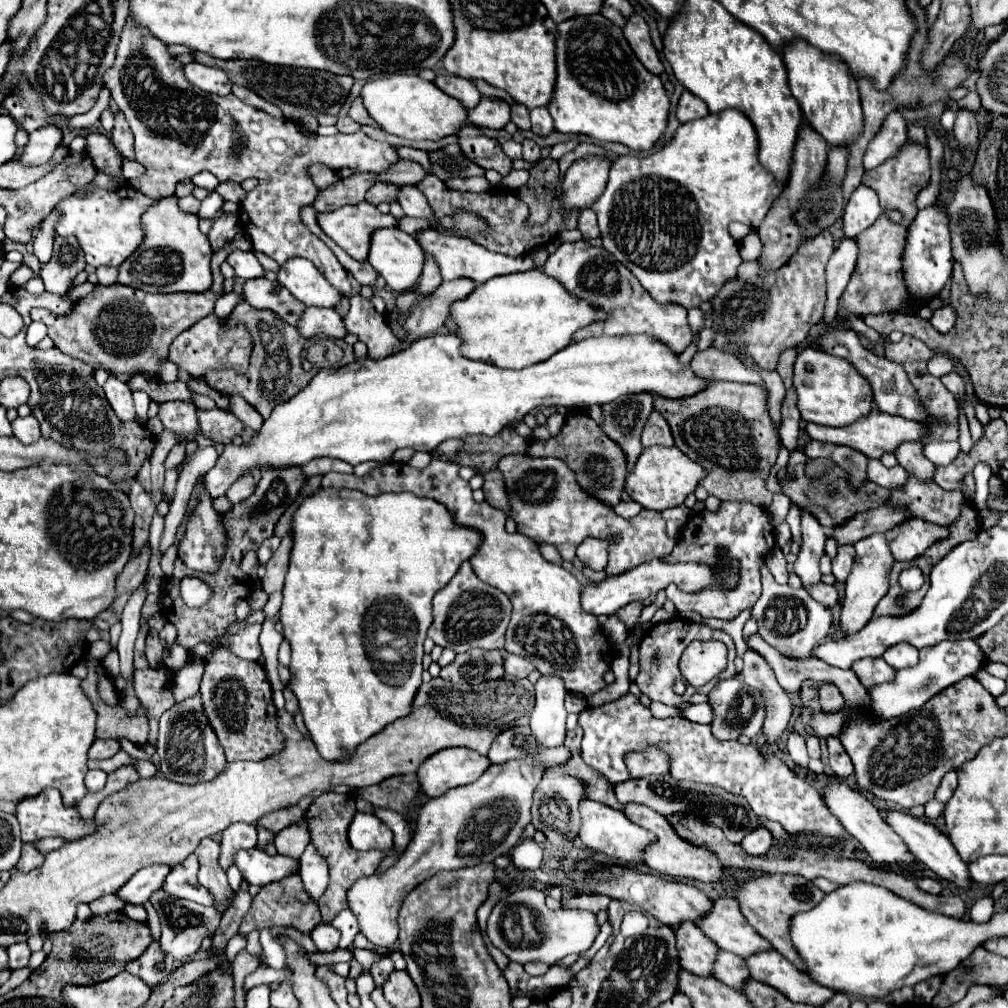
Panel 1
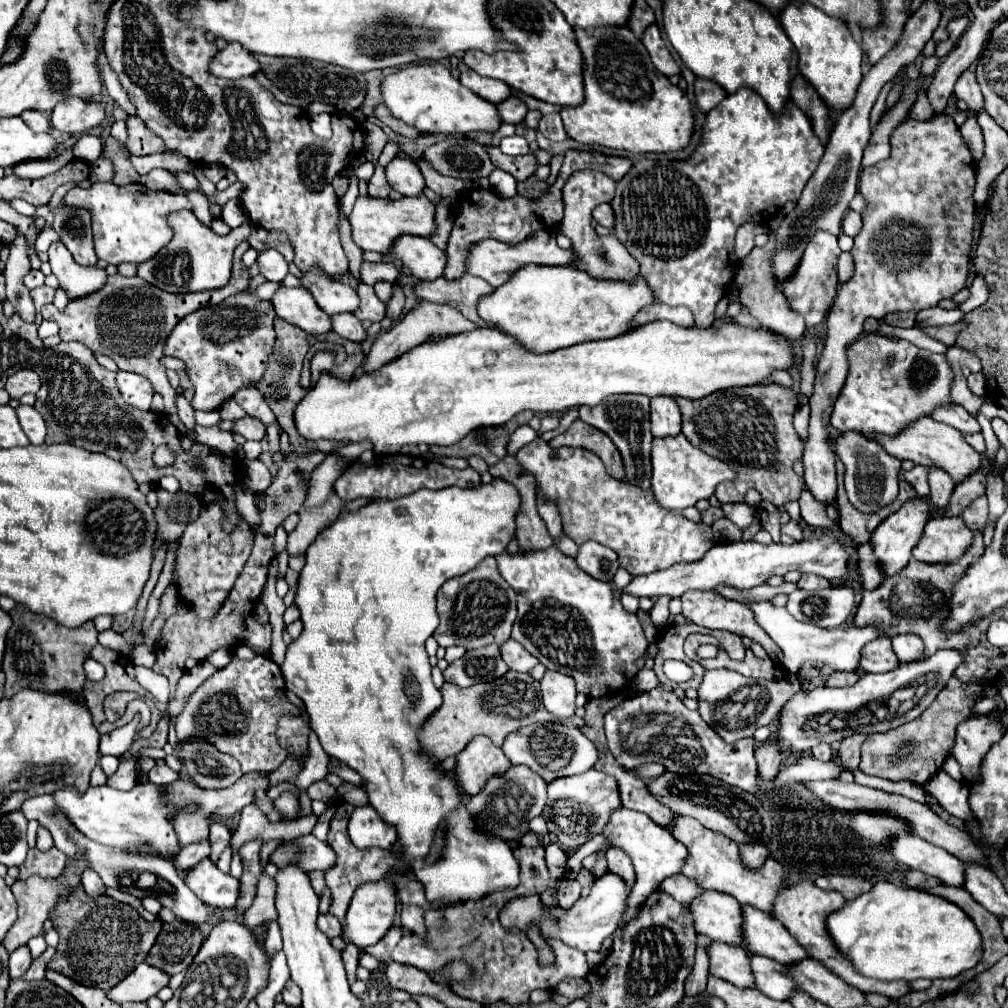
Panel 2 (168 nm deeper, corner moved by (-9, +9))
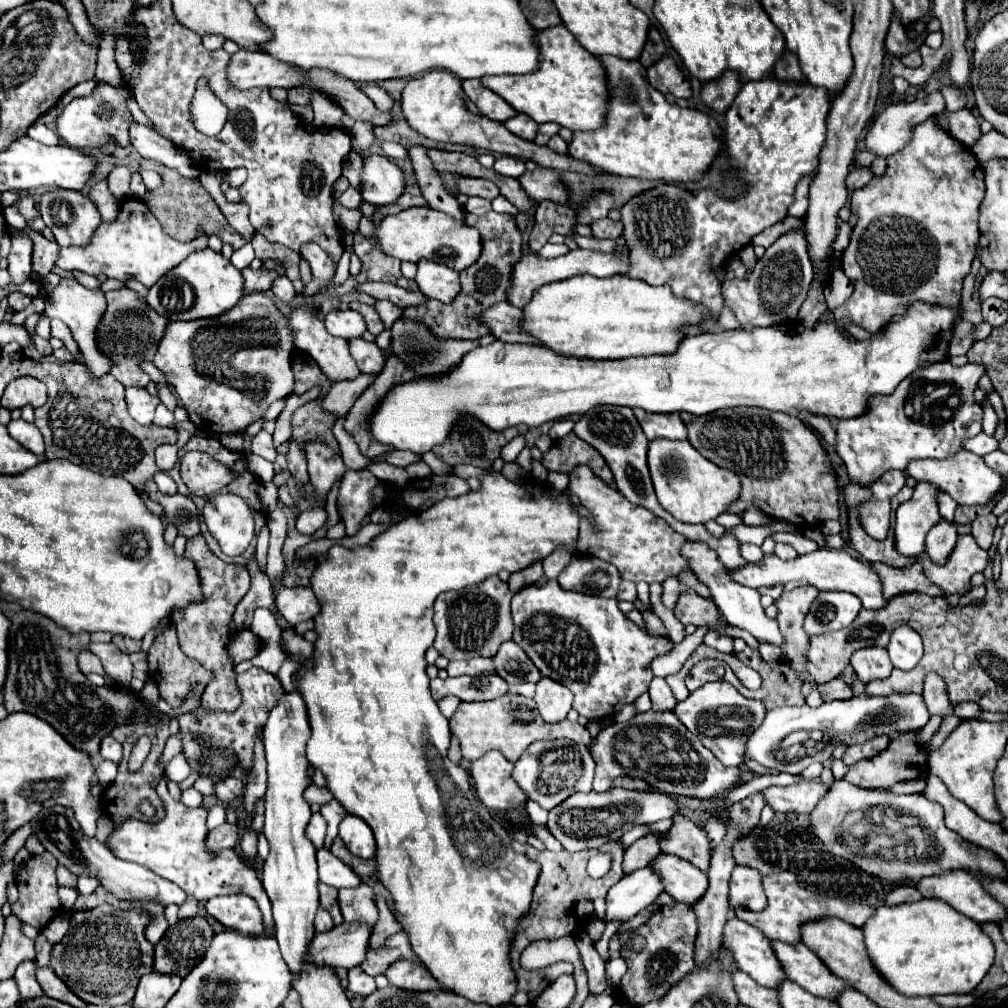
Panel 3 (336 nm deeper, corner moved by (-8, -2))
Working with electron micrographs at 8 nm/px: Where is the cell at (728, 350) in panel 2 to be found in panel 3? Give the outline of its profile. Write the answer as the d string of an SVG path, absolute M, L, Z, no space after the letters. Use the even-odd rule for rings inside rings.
M917 301L917 303L909 303L907 311L903 315L891 317L879 329L879 333L871 335L865 341L857 341L857 339L847 337L831 321L821 321L813 329L807 329L799 321L787 321L787 323L781 323L781 325L775 325L775 327L765 327L765 329L757 327L757 329L751 329L751 331L747 331L747 329L733 329L733 331L721 331L721 333L707 333L707 331L703 331L703 333L685 337L681 341L679 349L673 355L629 357L629 359L623 359L623 361L621 359L617 359L617 361L595 361L595 359L587 359L587 357L561 355L561 353L555 353L553 349L543 347L543 345L529 345L529 343L525 343L525 345L523 343L521 345L511 345L511 343L495 341L489 347L477 347L477 349L473 349L469 355L465 355L465 361L461 361L461 365L457 365L449 375L435 377L435 379L421 379L421 383L417 383L417 379L413 379L409 383L397 385L397 389L389 391L389 395L377 407L377 415L373 415L371 431L373 431L373 437L379 443L383 443L383 445L393 445L395 449L407 449L407 451L413 451L417 455L423 455L423 453L431 451L437 443L445 441L445 435L449 435L449 423L453 423L453 419L457 419L457 415L461 415L461 411L469 411L471 415L477 415L477 419L481 419L487 427L493 427L495 431L501 431L501 429L507 429L507 427L513 427L513 425L519 425L519 423L525 423L529 427L539 427L539 425L543 425L547 421L555 421L555 419L561 419L561 417L567 417L567 415L575 415L575 413L585 413L585 411L589 411L591 407L597 407L597 405L623 405L623 407L631 407L631 409L639 407L639 409L643 409L647 413L687 411L687 413L693 413L693 415L707 415L711 411L719 411L719 409L727 409L727 407L743 407L745 405L745 407L761 407L761 409L781 411L781 413L791 413L793 409L795 411L807 411L807 413L821 415L821 417L827 417L827 419L853 419L853 417L863 415L869 409L869 399L873 395L891 395L895 391L895 387L905 377L909 377L913 371L917 371L919 367L929 367L933 363L947 361L949 359L949 347L947 345L949 345L949 341L953 337L955 321L961 319L961 315L963 315L961 303L957 307L939 307L939 305L927 305L923 301Z

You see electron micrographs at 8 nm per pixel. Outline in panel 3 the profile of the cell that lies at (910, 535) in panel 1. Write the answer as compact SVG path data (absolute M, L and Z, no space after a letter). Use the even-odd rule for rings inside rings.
M961 535L945 567L929 563L927 555L921 555L919 561L929 579L933 579L933 583L937 583L947 595L965 595L971 591L971 577L975 573L983 573L989 565L989 553L981 549L971 535Z

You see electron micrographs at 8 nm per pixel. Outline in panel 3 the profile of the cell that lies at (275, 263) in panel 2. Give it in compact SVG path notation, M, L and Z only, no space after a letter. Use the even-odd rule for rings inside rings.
M281 275L281 277L275 279L271 291L273 291L281 301L285 301L285 303L291 303L291 301L295 299L295 295L297 295L297 291L293 289L291 281L289 281L285 275Z

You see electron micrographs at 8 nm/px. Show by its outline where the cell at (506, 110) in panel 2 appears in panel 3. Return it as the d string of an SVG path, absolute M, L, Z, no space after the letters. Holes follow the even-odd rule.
M523 113L515 115L513 119L505 121L503 125L505 125L511 133L515 133L517 137L527 139L527 141L533 141L535 135L537 135L537 129L539 129L539 125L537 125L531 117L527 117L527 115L523 115Z

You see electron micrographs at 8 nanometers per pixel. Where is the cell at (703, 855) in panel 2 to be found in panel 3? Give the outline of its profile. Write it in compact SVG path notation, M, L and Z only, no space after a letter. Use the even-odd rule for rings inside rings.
M789 871L777 873L777 875L768 875L762 877L762 886L767 897L767 907L759 913L753 911L735 911L735 915L757 927L759 931L765 933L767 939L771 941L783 941L789 945L795 945L801 941L801 927L809 921L819 921L819 919L827 919L827 917L835 917L841 919L845 923L851 923L853 927L863 927L867 923L867 919L873 915L873 909L867 903L847 903L841 899L833 899L833 897L823 897L819 893L813 893L805 887L801 887L797 883L797 877Z

